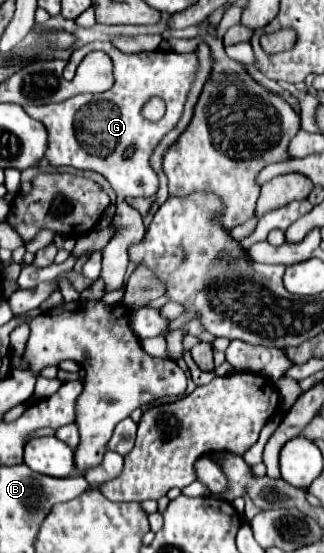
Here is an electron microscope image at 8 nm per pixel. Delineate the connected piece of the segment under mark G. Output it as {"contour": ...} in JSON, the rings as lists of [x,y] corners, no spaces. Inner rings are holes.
{"contour":[[[93,41],[73,51],[63,73],[65,79],[73,79],[81,59],[95,49],[103,49],[113,59],[115,85],[109,91],[97,95],[81,93],[61,103],[41,107],[25,105],[25,111],[29,117],[41,121],[49,133],[49,147],[45,157],[51,165],[69,165],[103,175],[117,193],[117,201],[123,201],[125,197],[151,197],[159,189],[159,177],[149,165],[149,159],[161,139],[179,123],[183,115],[189,89],[199,69],[197,53],[181,55],[175,51],[143,51],[127,55],[107,41]],[[151,97],[161,97],[167,105],[167,111],[159,121],[149,121],[141,113],[143,105]],[[131,147],[133,153],[125,157],[125,151]]]}

